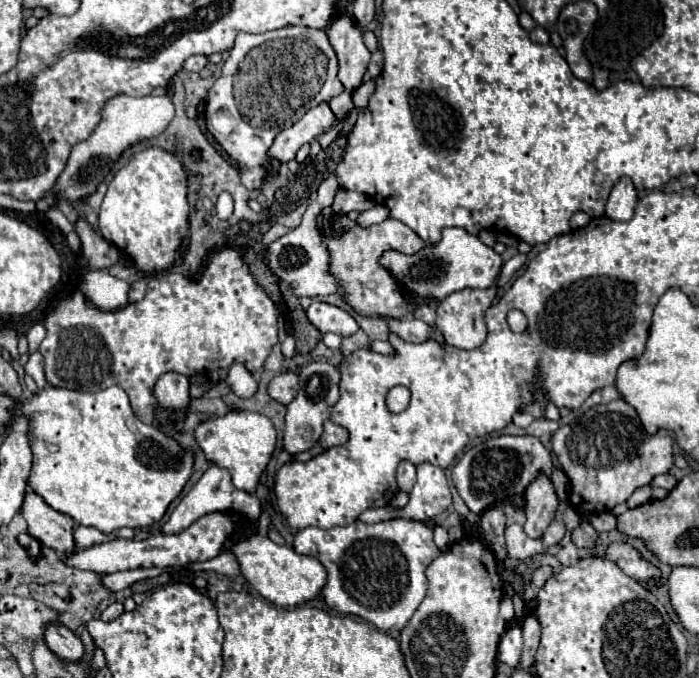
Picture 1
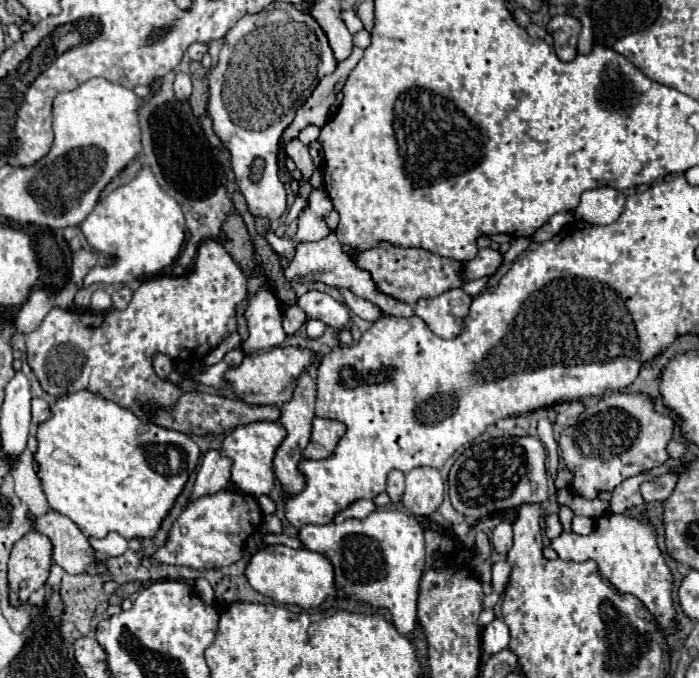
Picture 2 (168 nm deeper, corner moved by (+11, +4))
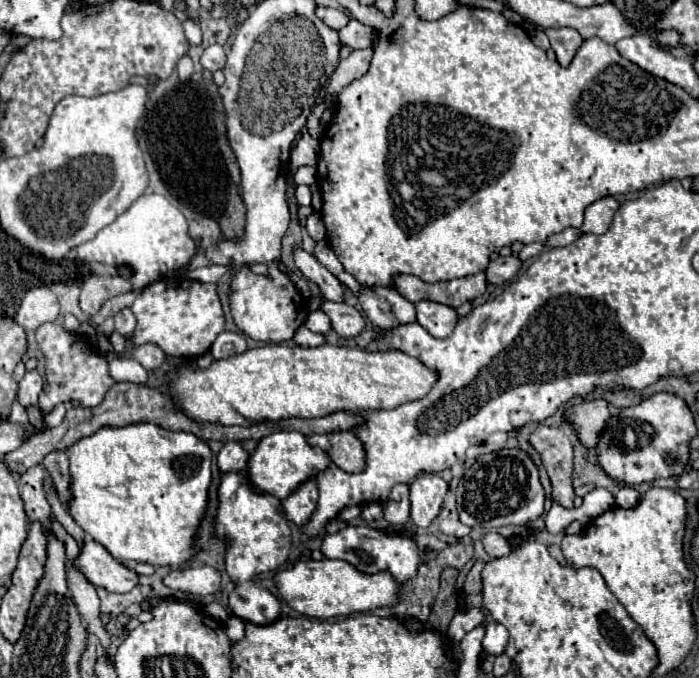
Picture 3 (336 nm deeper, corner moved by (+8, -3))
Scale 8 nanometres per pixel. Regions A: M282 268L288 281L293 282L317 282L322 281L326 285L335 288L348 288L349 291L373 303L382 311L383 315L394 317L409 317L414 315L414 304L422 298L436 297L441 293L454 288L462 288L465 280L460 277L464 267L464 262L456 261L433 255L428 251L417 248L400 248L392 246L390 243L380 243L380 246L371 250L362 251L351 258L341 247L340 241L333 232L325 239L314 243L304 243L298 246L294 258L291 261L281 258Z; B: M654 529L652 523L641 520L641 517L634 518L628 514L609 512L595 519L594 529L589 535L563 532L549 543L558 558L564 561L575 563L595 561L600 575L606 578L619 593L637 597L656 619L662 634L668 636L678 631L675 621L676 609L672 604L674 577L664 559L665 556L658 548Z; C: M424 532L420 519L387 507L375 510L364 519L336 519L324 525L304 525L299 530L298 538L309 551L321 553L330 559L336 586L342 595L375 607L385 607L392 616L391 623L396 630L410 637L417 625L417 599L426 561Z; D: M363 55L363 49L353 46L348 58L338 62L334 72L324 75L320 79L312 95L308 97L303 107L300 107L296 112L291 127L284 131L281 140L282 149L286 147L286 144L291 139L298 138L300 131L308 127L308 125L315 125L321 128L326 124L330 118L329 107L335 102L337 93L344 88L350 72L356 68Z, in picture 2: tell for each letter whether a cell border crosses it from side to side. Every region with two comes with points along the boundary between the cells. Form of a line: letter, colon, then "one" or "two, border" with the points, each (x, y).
A: two, border (353, 258), (358, 266), (363, 267), (371, 275), (381, 290), (413, 306)
B: one
C: one
D: one

